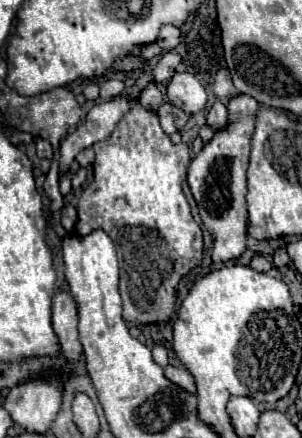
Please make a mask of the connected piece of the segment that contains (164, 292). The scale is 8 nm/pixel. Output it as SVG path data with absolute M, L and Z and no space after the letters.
M134 102L134 106L122 116L122 120L116 124L116 130L110 134L110 138L102 140L102 142L96 142L94 146L94 166L92 166L92 172L94 172L94 180L92 180L92 186L86 186L80 200L78 200L78 222L76 222L76 234L78 236L88 236L90 232L94 230L104 230L116 244L118 248L118 256L120 256L120 294L122 294L122 318L126 322L132 322L132 324L154 324L154 322L168 322L170 316L174 314L174 302L176 302L176 286L178 282L182 280L184 274L188 274L192 268L196 268L200 262L202 262L202 230L200 226L196 224L194 216L192 216L192 210L190 210L190 204L182 192L182 182L186 180L186 170L188 170L188 164L191 162L190 148L187 144L173 144L170 142L170 136L164 134L160 122L158 122L158 116L154 110L150 108L144 108L140 102Z

